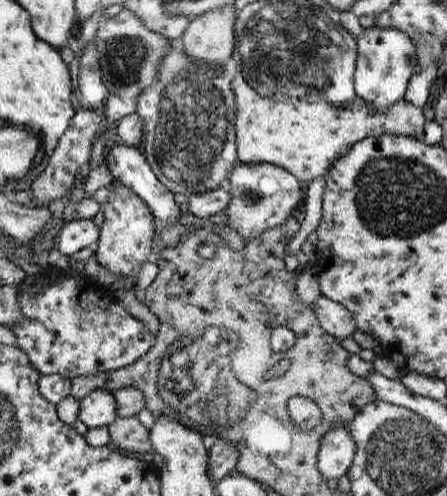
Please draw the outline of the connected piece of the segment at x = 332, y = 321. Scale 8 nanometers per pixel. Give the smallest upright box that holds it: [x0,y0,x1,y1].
[313,295,357,340]

